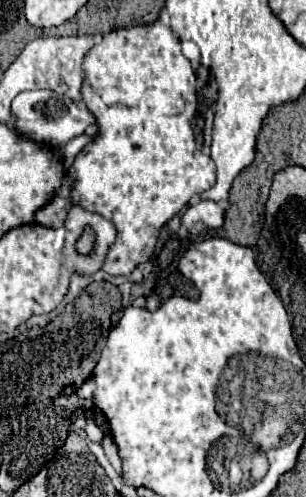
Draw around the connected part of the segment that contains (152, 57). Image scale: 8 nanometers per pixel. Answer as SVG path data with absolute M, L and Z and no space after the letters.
M161 21L117 29L107 33L103 41L85 55L81 97L85 107L95 115L99 131L67 169L71 201L91 213L103 215L115 225L117 239L107 251L103 269L109 275L129 275L137 265L151 259L159 229L177 215L193 195L215 185L213 159L203 155L195 145L193 122L198 109L195 71L181 53L179 39Z

